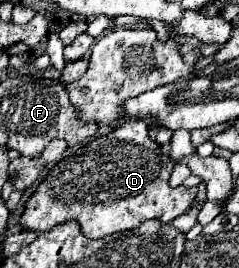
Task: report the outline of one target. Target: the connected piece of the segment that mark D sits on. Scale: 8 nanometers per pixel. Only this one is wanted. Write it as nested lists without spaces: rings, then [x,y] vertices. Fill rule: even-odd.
[[[128,121],[56,163],[26,201],[20,225],[28,231],[44,233],[54,225],[76,221],[86,237],[102,239],[118,231],[134,229],[148,219],[172,223],[190,209],[196,199],[196,187],[172,189],[168,177],[174,163],[170,161],[168,169],[168,161],[158,143],[150,139],[146,125]]]

